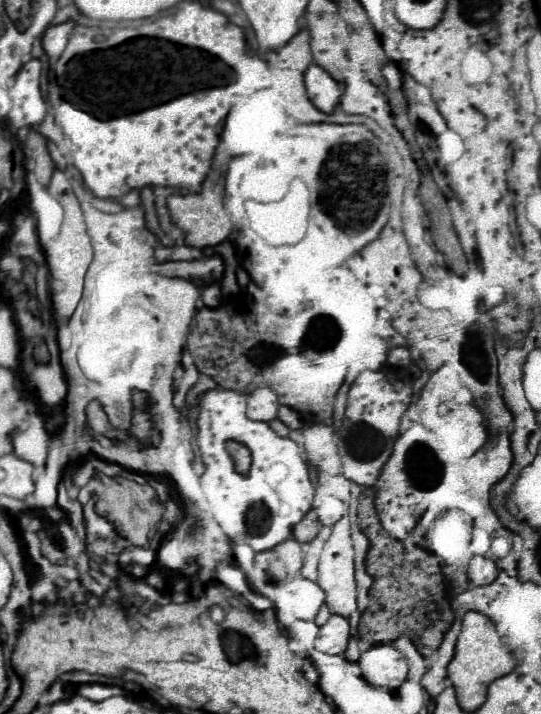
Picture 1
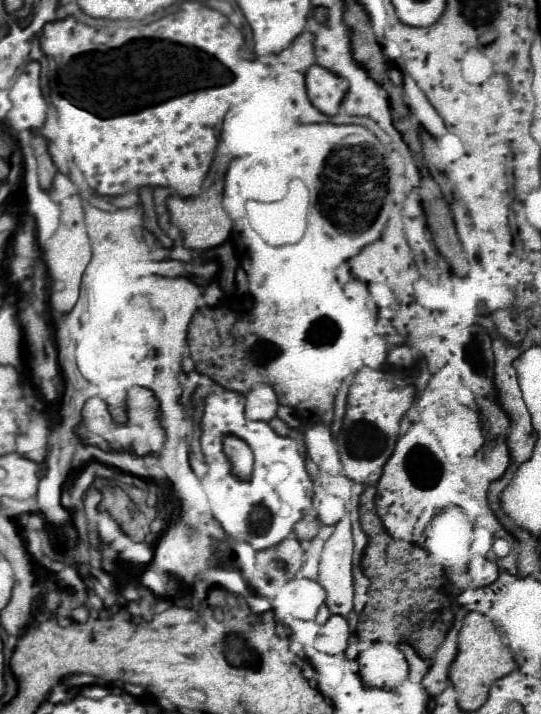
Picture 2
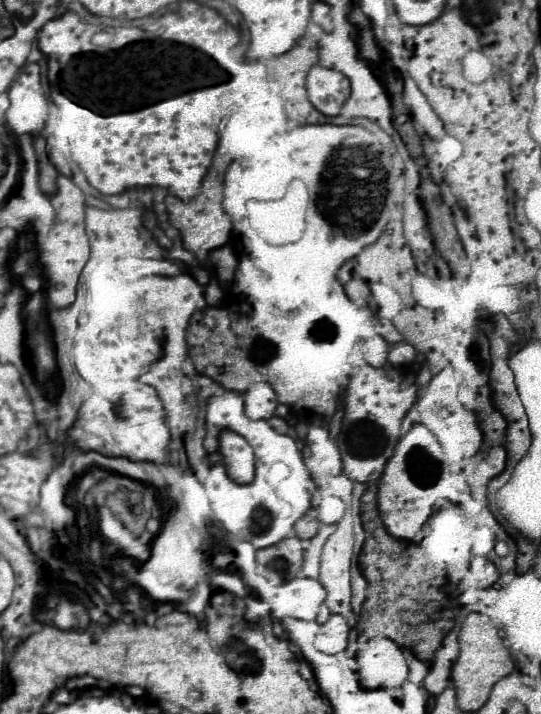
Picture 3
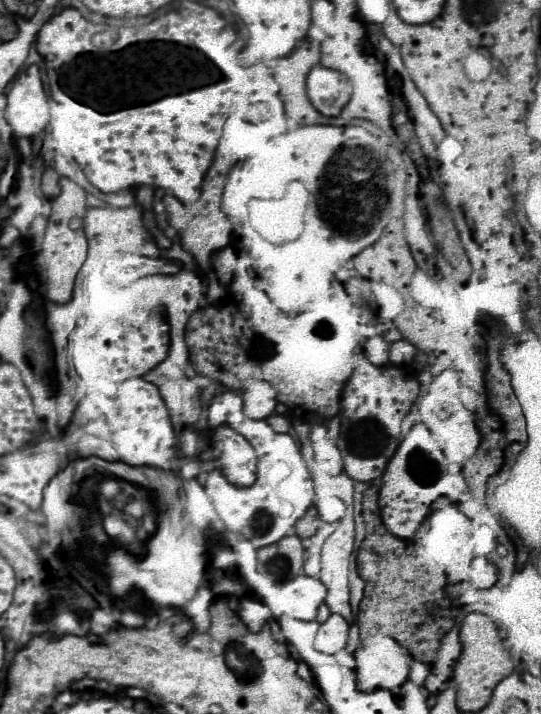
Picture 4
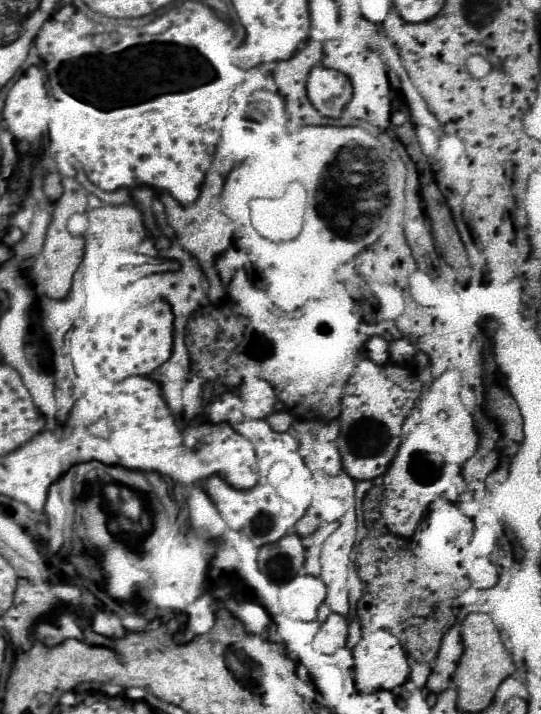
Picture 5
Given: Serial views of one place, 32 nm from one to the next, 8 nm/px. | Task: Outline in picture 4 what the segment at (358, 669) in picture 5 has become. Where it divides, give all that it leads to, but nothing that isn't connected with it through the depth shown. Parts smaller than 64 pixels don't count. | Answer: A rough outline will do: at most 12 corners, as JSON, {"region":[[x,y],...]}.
{"region":[[384,634],[354,652],[358,688],[402,686],[406,650]]}

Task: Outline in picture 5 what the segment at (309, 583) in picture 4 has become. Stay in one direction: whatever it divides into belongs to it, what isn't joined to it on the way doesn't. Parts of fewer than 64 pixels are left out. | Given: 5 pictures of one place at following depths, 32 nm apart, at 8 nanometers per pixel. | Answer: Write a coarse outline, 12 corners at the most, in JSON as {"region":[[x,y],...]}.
{"region":[[296,576],[280,590],[280,608],[294,620],[316,620],[326,586]]}

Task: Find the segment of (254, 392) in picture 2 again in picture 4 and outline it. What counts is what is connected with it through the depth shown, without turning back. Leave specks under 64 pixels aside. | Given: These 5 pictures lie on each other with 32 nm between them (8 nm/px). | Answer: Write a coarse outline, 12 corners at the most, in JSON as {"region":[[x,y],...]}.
{"region":[[250,382],[240,392],[244,414],[266,420],[276,392],[268,382]]}

